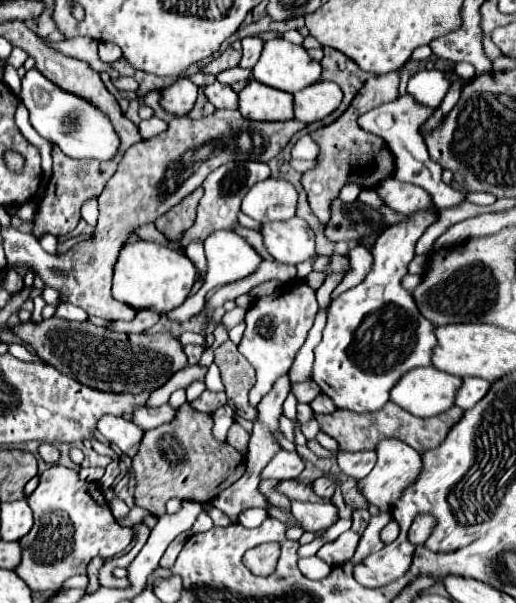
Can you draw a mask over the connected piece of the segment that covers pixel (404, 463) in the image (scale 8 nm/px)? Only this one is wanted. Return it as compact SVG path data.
M395 438L381 440L375 452L377 452L377 464L371 470L371 474L363 478L363 486L357 486L357 488L369 504L377 506L381 512L391 512L391 506L395 506L395 502L399 500L399 494L403 494L403 490L407 490L407 486L411 486L411 482L417 478L423 462L421 462L421 456L411 446Z

